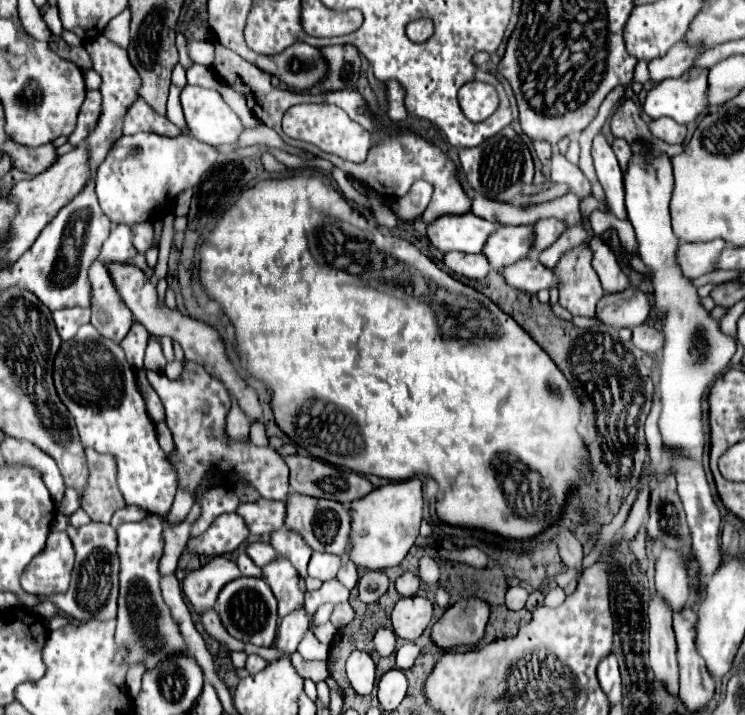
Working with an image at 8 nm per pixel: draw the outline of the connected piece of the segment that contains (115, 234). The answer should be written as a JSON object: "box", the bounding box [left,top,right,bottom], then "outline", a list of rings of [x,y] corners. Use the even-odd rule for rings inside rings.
{"box":[100,225,136,263],"outline":[[[116,225],[112,231],[110,231],[110,237],[104,241],[102,245],[102,251],[100,251],[100,261],[106,263],[106,261],[128,261],[136,255],[136,249],[132,245],[132,233],[130,233],[130,227],[128,225]]]}

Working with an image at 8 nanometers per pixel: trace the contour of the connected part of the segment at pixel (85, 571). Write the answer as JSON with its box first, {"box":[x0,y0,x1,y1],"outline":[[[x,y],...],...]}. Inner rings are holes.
{"box":[38,521,120,621],"outline":[[[90,521],[88,525],[84,525],[80,529],[68,527],[66,531],[68,531],[68,535],[72,539],[72,545],[74,545],[74,551],[76,551],[70,589],[66,593],[56,593],[56,595],[50,595],[50,597],[38,595],[38,599],[40,601],[52,601],[58,607],[58,611],[62,611],[64,615],[68,615],[72,619],[80,619],[80,621],[116,619],[120,557],[118,557],[118,551],[116,551],[116,531],[114,531],[114,527]]]}

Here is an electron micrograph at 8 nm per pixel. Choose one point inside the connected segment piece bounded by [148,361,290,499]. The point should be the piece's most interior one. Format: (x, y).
(196, 405)

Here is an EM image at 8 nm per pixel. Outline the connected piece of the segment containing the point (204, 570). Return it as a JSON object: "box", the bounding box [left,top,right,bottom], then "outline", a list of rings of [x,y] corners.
{"box":[182,557,240,615],"outline":[[[214,557],[210,563],[192,571],[182,581],[182,591],[186,599],[192,603],[194,611],[202,615],[204,611],[214,609],[216,595],[224,587],[224,583],[240,577],[240,571],[232,559]]]}

